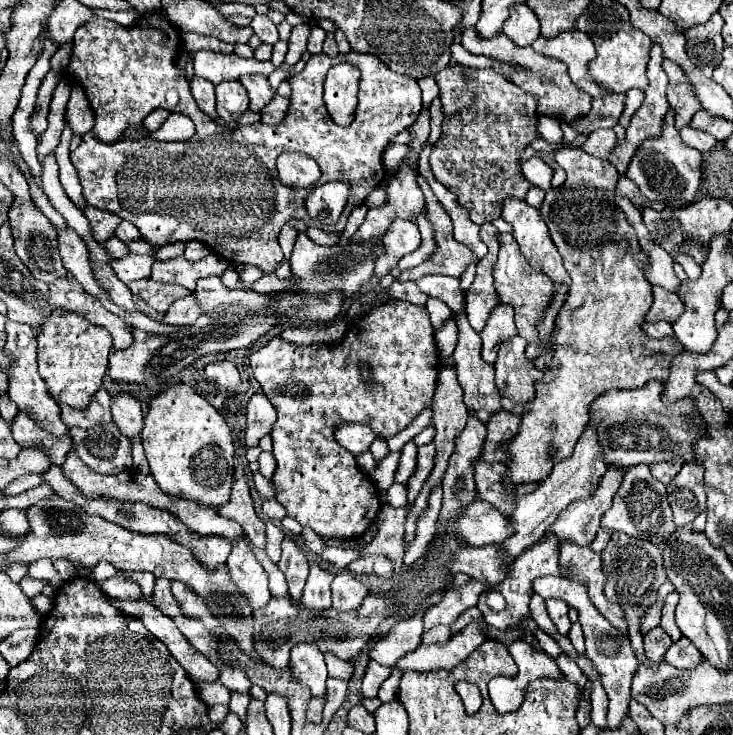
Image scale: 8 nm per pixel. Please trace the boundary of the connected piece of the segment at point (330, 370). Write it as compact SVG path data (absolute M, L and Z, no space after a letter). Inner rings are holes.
M392 300L374 308L364 318L358 318L352 328L348 328L344 342L328 346L296 346L276 336L251 355L250 365L266 398L278 412L278 420L272 430L272 454L278 462L272 478L276 486L276 500L286 508L290 518L312 528L322 538L334 536L352 540L362 536L376 524L382 502L376 496L372 480L368 480L368 476L358 468L354 454L336 442L334 432L340 424L352 422L370 426L378 436L396 436L424 410L424 406L432 404L438 378L438 352L426 308ZM362 360L366 360L372 368L372 384L366 384L360 374Z

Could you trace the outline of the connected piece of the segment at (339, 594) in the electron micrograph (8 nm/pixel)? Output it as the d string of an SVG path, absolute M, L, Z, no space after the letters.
M342 570L332 582L332 608L338 612L356 612L362 606L366 594L366 586L358 582L348 570Z

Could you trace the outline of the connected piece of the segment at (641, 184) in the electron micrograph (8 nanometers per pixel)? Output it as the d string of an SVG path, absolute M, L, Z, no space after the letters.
M668 110L660 138L650 138L632 158L626 178L630 178L650 202L664 202L668 208L682 208L696 200L696 192L702 182L702 154L688 148L680 140L680 132L674 126L674 112Z

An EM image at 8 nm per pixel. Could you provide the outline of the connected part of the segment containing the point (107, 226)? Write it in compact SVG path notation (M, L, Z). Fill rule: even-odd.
M84 206L84 216L90 222L94 240L98 240L98 242L104 242L110 236L114 236L114 230L116 230L116 226L120 222L120 218L116 214L110 214L110 212L104 212L104 210L96 210L92 206Z

